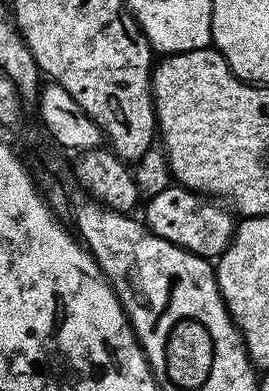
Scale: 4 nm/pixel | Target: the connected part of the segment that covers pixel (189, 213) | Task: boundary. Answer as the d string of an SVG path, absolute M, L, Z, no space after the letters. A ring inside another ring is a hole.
M170 184L163 188L163 192L152 195L144 206L143 221L152 234L163 236L163 240L171 240L171 244L192 254L198 254L200 258L216 260L233 243L234 215L221 207L224 205L198 194L196 190L188 190L180 184Z

